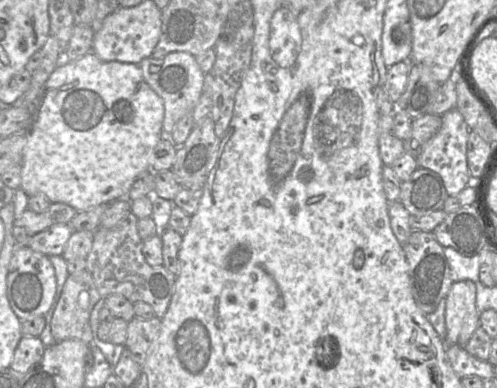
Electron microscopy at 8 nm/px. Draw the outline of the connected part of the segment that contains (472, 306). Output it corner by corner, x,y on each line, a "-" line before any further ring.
471,280
452,283
446,296
445,343
465,345
480,326
476,286

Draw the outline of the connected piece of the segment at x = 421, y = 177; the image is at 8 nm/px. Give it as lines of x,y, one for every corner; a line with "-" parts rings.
418,167
410,178
401,181
400,202
411,216
424,216
443,209
448,197
441,177

